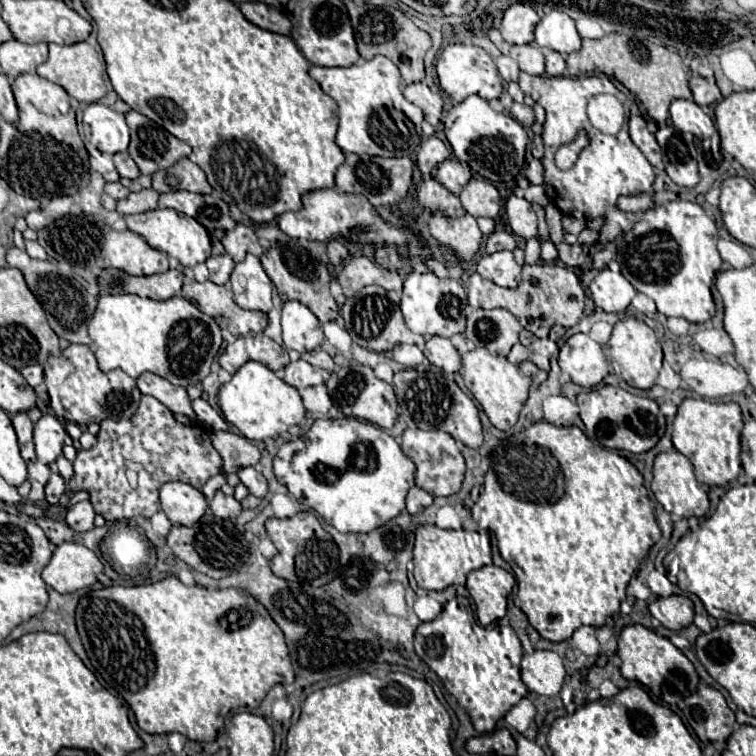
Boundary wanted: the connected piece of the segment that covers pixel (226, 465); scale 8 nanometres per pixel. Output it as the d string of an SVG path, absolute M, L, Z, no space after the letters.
M213 431L211 441L223 459L223 471L227 475L237 473L243 467L257 465L261 459L259 449L243 435L235 435L229 431Z

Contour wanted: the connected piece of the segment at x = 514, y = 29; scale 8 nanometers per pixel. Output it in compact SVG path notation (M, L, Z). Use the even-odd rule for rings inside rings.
M515 3L503 15L501 35L509 45L527 45L533 41L533 31L537 23L539 17L535 9L523 3Z

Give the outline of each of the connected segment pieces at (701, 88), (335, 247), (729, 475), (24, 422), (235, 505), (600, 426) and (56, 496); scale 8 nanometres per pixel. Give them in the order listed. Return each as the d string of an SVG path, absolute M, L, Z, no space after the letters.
M691 77L689 79L689 87L691 87L691 93L695 97L695 103L701 105L701 107L717 103L717 101L723 99L719 89L717 89L717 85L707 81L707 79L703 79L703 77Z
M333 239L333 241L327 243L327 257L329 257L331 265L339 267L339 265L349 257L349 253L347 253L347 249L345 249L345 245L343 245L341 241Z
M685 399L673 423L672 442L695 467L697 481L709 487L727 485L739 477L741 471L741 429L743 417L737 403L709 403L703 399Z
M17 413L13 417L13 427L15 433L19 437L19 449L21 449L21 457L31 463L35 461L35 447L33 447L33 423L27 417L27 413Z
M217 491L213 501L209 503L211 511L221 517L221 519L235 519L243 509L241 509L241 503L235 499L235 497L227 497L223 495L223 491Z
M599 385L587 393L577 395L579 417L585 423L585 435L607 449L623 449L629 453L643 453L655 447L665 433L665 417L657 403L647 397L631 395L629 391L613 385Z
M53 473L53 475L49 477L49 483L45 485L45 499L47 499L51 505L57 505L59 499L61 499L61 495L63 495L65 491L67 491L65 481L61 479L59 473Z

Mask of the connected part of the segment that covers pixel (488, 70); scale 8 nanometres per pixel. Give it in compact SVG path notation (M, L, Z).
M461 43L447 45L441 51L435 67L437 67L437 75L439 75L441 89L447 95L451 95L455 101L463 101L469 95L479 95L479 97L491 101L491 99L497 99L501 95L501 91L503 91L503 79L497 73L495 61L481 47L461 45Z

